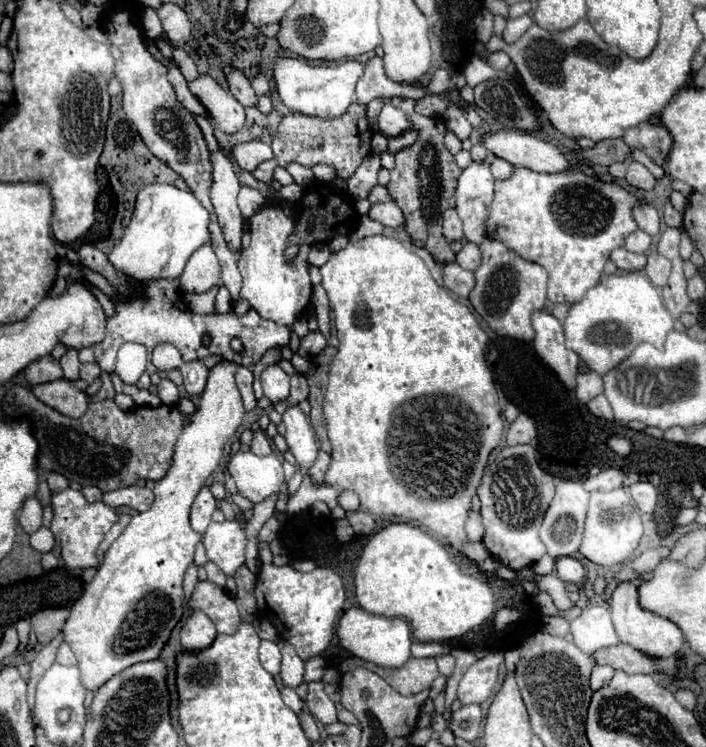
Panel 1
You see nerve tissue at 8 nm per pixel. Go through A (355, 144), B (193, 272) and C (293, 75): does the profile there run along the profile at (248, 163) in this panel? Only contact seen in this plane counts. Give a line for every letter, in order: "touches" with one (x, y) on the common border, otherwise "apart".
A: touches (266, 160)
B: apart
C: apart

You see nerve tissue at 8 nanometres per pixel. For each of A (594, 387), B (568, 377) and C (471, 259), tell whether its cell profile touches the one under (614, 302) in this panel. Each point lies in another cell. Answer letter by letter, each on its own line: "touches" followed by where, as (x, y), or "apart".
A: touches (595, 371)
B: touches (568, 346)
C: apart

